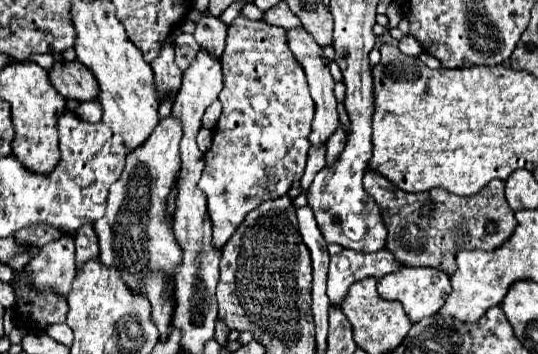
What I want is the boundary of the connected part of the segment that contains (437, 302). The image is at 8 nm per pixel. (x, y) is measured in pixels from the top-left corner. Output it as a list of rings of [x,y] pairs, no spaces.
[[[406,266],[406,268],[400,268],[398,272],[378,280],[378,294],[384,300],[400,302],[404,306],[408,318],[412,322],[418,322],[426,316],[436,314],[444,306],[446,298],[450,296],[450,278],[448,278],[448,274],[444,274],[438,268],[408,268]]]

